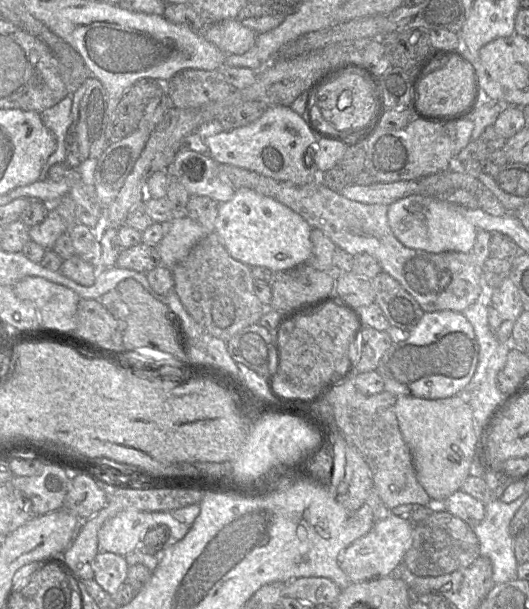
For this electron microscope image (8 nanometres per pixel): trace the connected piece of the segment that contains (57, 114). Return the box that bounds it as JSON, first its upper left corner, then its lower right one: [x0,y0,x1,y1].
[40,95,73,180]

